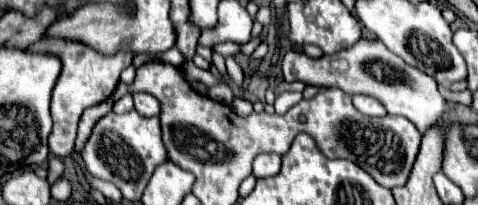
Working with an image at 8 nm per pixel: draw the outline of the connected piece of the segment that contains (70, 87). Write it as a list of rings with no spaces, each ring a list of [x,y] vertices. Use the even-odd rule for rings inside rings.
[[[45,37],[33,43],[29,49],[33,51],[39,49],[41,53],[53,53],[63,61],[63,71],[57,79],[57,85],[53,89],[53,101],[51,101],[53,131],[49,135],[49,149],[57,157],[67,157],[73,153],[75,133],[77,133],[77,123],[81,119],[81,113],[87,107],[93,107],[111,97],[111,93],[115,91],[119,83],[121,71],[133,63],[133,53],[117,51],[115,55],[103,55],[81,41],[69,41],[69,39],[59,39],[59,37]]]

